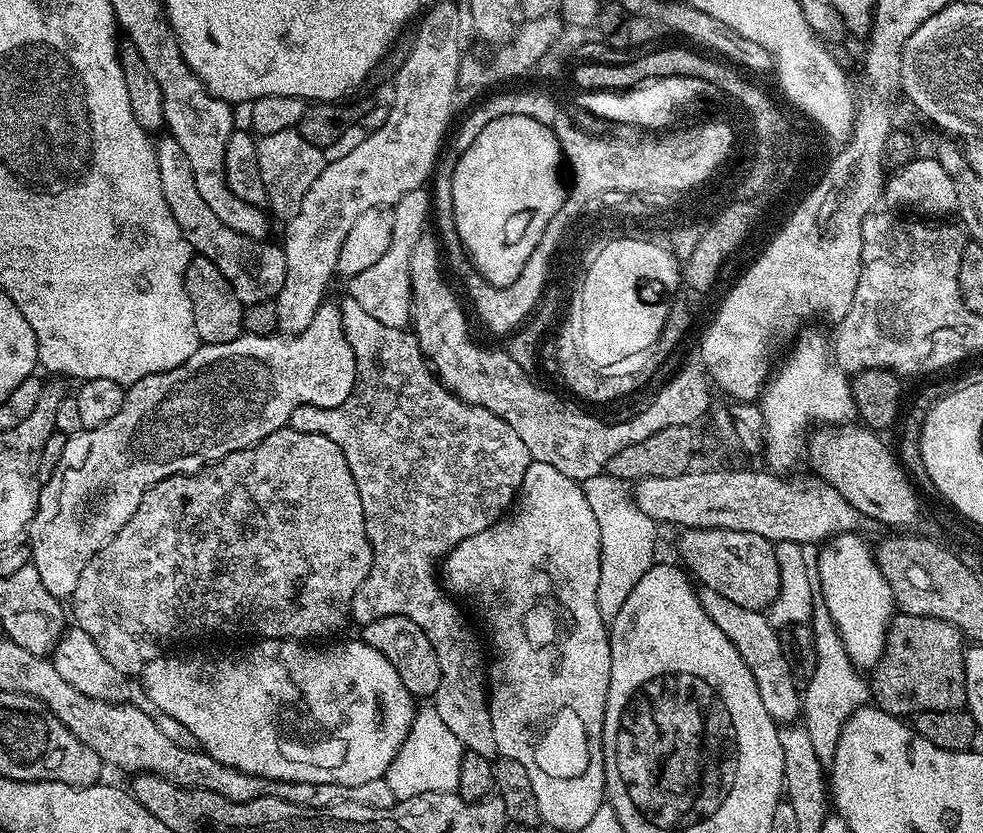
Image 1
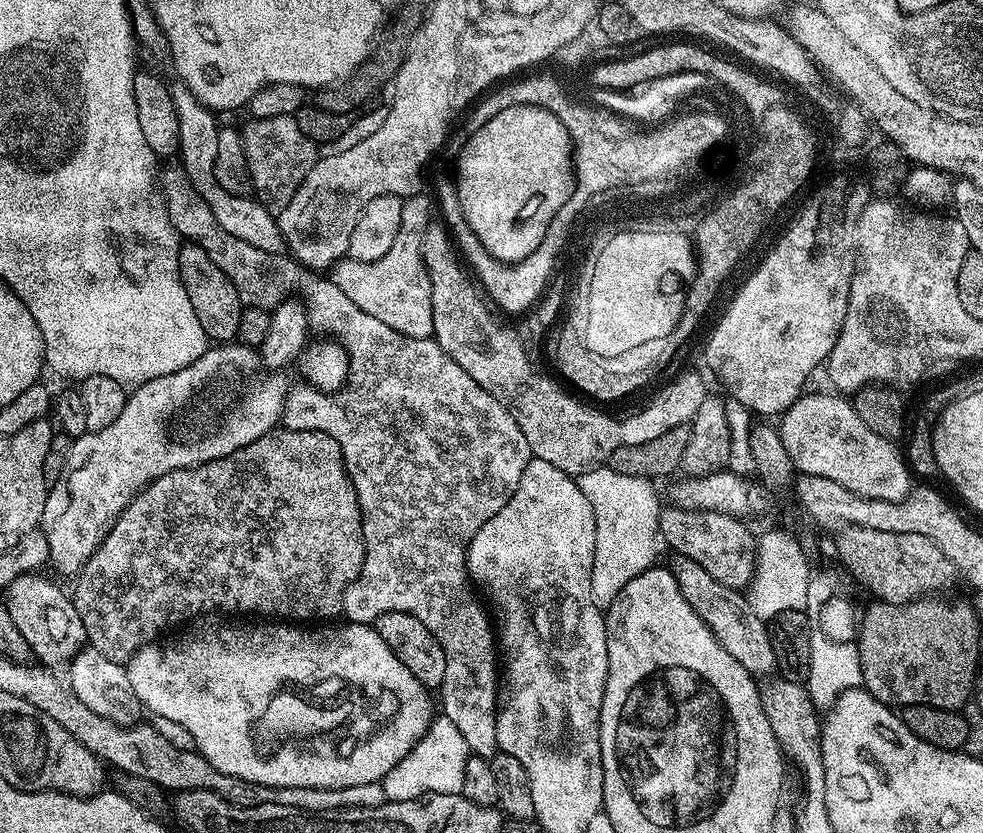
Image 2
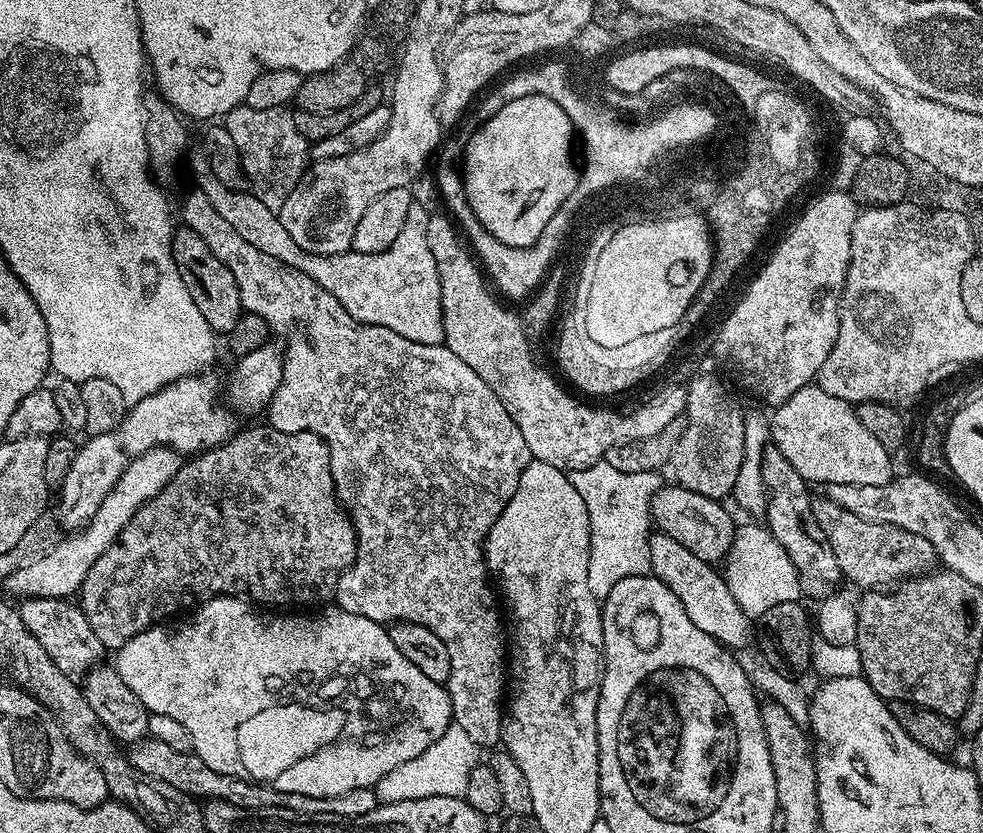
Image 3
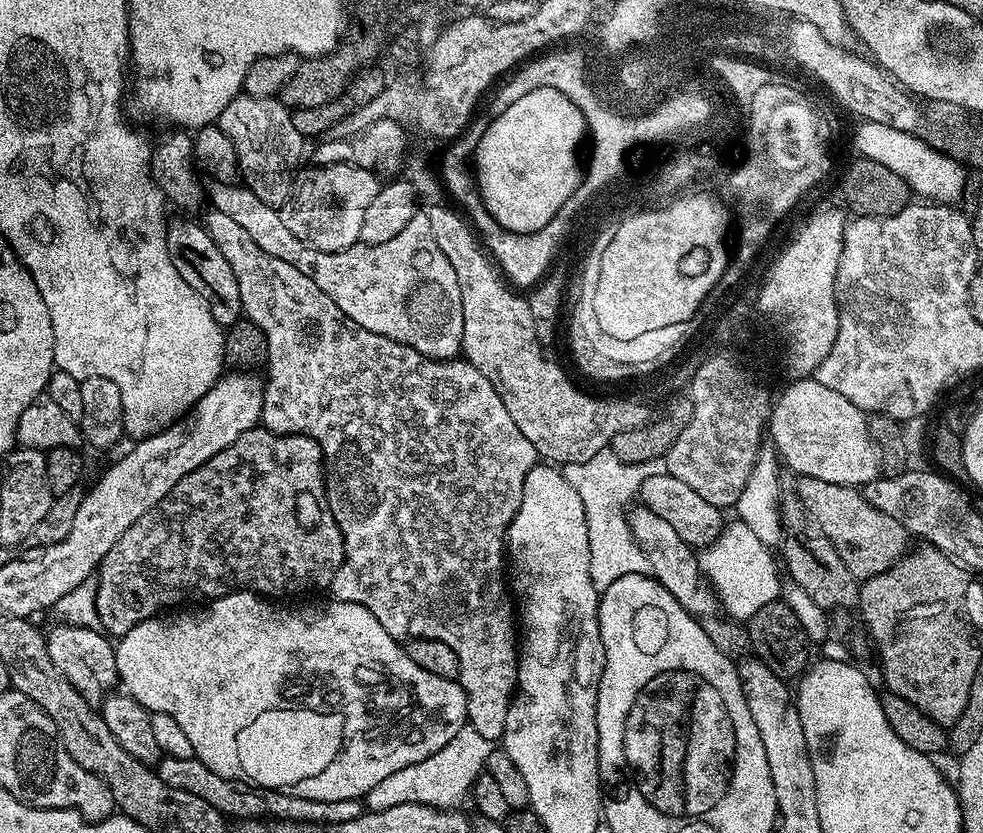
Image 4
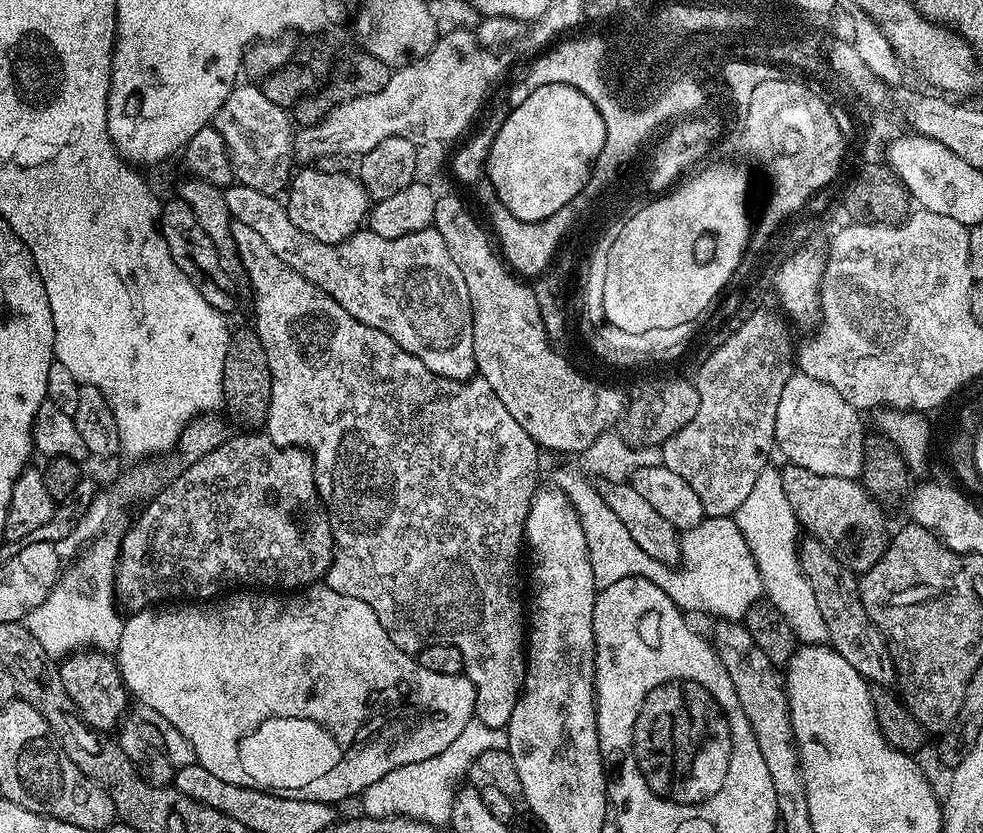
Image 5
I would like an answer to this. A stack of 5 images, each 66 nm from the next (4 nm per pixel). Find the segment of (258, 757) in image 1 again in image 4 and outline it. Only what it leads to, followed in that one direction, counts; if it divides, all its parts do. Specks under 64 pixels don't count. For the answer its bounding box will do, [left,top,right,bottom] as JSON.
[115,590,468,802]

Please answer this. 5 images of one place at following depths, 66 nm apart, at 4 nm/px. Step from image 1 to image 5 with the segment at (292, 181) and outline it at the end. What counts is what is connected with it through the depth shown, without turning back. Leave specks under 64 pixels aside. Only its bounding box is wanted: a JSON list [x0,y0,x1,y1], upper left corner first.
[214,82,294,197]

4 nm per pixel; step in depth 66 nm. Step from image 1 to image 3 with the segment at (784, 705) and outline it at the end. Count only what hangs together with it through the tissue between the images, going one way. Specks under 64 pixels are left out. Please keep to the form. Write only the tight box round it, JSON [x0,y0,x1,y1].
[649,530,753,650]

